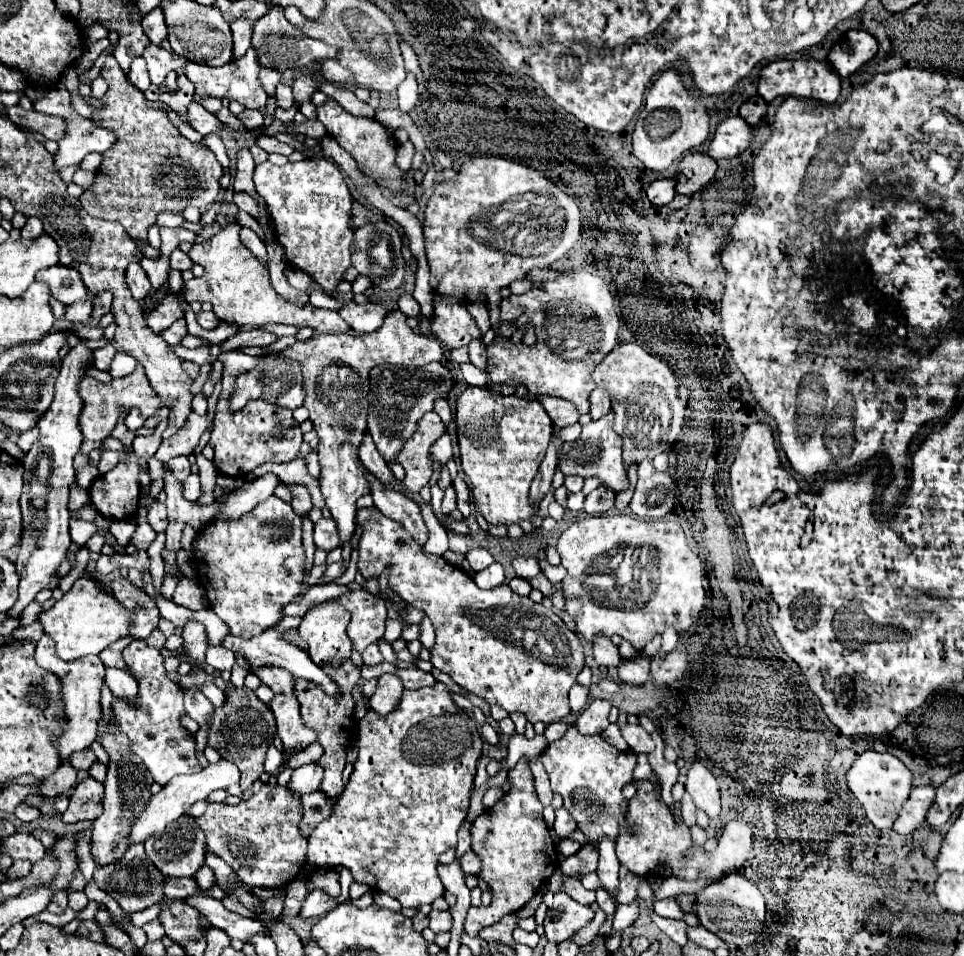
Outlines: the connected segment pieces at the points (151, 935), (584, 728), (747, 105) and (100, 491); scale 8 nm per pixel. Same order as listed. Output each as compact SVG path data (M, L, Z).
M154 919L144 924L144 932L146 933L148 940L160 940L164 936L164 930L162 930L162 924L158 922L158 919Z
M592 700L584 712L578 716L576 720L576 728L580 734L588 734L588 736L594 736L594 734L602 734L606 728L608 728L608 714L610 714L610 702L606 700Z
M752 96L750 100L746 100L746 102L740 106L740 116L742 116L750 126L760 124L760 120L764 118L764 114L766 114L766 102L764 102L760 96Z
M134 452L122 454L120 458L122 458L122 460L120 460L120 464L118 464L114 470L98 476L98 478L94 480L94 484L90 486L90 500L92 500L92 504L96 506L96 510L98 510L102 516L106 516L106 518L110 518L110 520L130 520L130 518L136 516L136 512L138 512L138 502L140 502L140 482L138 482L138 474L140 474L140 470L148 470L146 460L144 460L144 458L138 458Z

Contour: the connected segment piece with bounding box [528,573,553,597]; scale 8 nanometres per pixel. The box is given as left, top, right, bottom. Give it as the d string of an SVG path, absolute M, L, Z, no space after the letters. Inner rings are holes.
M540 573L538 576L535 576L531 579L528 579L528 581L531 584L533 589L540 590L545 596L549 596L549 597L552 596L553 585L542 573Z

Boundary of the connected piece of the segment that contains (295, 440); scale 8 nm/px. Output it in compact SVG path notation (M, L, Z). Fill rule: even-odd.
M222 352L218 356L218 360L224 362L224 380L222 380L222 392L220 392L220 398L216 402L216 418L214 418L214 430L212 430L212 436L210 436L210 442L214 444L214 464L218 468L220 474L228 474L232 478L240 478L244 474L250 474L256 466L264 464L264 462L290 462L296 458L298 454L298 444L302 444L302 432L300 432L300 426L292 420L292 412L286 410L286 408L280 408L280 406L274 406L270 402L264 402L264 400L252 400L248 402L242 410L234 410L234 412L228 412L230 410L230 394L234 392L234 380L252 370L254 366L258 366L258 360L254 356L246 356L242 352ZM276 430L286 430L282 432L284 436L274 436Z

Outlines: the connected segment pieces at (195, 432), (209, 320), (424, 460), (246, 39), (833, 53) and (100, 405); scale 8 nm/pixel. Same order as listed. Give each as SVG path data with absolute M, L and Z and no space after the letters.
M192 412L188 416L188 422L182 426L182 430L178 430L172 438L162 440L158 452L154 454L156 460L168 462L174 456L188 456L188 454L192 454L192 450L200 442L200 436L202 436L202 432L206 428L208 428L208 414L206 416L198 416L198 414Z
M204 310L196 312L196 320L198 320L198 324L200 324L202 328L206 328L206 330L214 330L216 324L218 324L218 318L216 318L212 312L204 312Z
M428 412L418 420L418 430L406 440L404 448L396 456L398 464L406 470L402 484L410 492L418 492L432 478L432 462L430 462L430 446L446 432L440 416L436 412Z
M238 20L238 22L232 22L230 24L230 30L232 30L232 40L234 40L234 56L232 60L240 58L246 54L246 50L250 48L250 26L254 22L250 20Z
M850 30L844 36L844 42L848 44L848 50L840 44L834 44L834 48L828 54L828 64L836 74L842 74L842 78L854 74L864 62L868 62L876 50L878 42L872 34L864 30Z
M138 364L130 376L112 380L112 384L104 384L104 382L94 380L92 376L84 376L78 384L78 394L84 402L82 414L78 416L78 424L80 424L82 436L84 436L80 452L84 452L84 454L90 454L94 448L100 448L102 442L110 436L110 432L118 420L118 408L126 408L126 410L140 408L142 416L148 418L148 416L154 416L154 410L158 410L158 406L162 404L160 398L154 394L154 390L146 378L146 372L142 370L142 364Z

